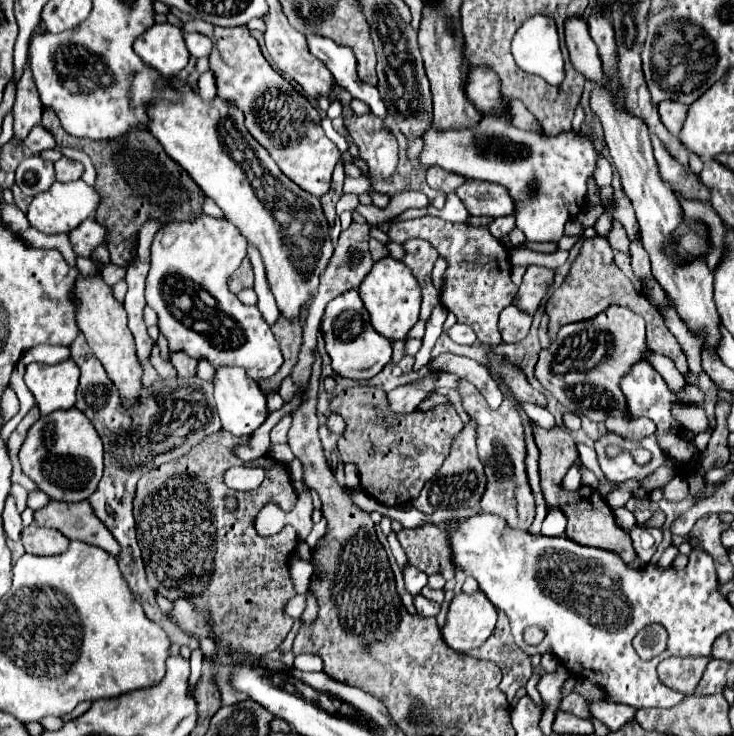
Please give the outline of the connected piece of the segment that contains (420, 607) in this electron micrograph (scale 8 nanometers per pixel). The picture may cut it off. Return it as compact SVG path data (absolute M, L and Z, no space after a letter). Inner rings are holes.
M416 596L414 606L416 606L418 616L436 616L440 612L440 604L434 600L428 600L424 596Z

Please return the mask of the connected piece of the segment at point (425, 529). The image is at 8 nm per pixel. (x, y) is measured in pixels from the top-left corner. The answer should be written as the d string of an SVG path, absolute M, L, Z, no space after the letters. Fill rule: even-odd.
M422 524L410 530L400 530L398 542L406 550L408 562L426 574L442 574L454 578L456 568L450 558L450 532L436 524Z

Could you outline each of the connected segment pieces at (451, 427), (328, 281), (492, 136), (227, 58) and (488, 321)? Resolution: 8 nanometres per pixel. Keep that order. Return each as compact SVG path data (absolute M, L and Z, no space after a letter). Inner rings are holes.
M376 386L348 388L332 400L330 408L346 420L346 430L338 440L342 460L358 464L360 486L368 496L384 506L410 504L426 480L438 472L450 454L454 436L464 428L454 406L448 404L444 404L444 408L430 410L430 416L418 416L418 412L394 416L388 410L386 394Z
M354 212L354 222L350 224L350 228L348 228L348 230L342 230L342 234L340 234L340 238L338 238L338 242L336 242L336 248L334 248L334 256L330 258L328 268L326 268L324 274L320 276L318 294L312 298L312 302L310 302L310 306L308 306L308 318L306 318L306 322L304 322L304 342L302 342L302 348L300 348L300 354L298 354L298 362L296 362L296 366L292 368L292 374L290 374L290 378L294 380L294 384L298 386L298 390L294 392L294 398L292 398L290 402L286 402L280 410L270 412L266 424L262 426L264 430L270 430L282 416L292 414L292 412L304 402L304 394L306 394L306 388L308 388L308 382L310 382L310 376L312 376L314 360L316 360L316 358L314 358L316 336L318 336L318 330L320 330L320 320L322 320L322 314L324 314L326 304L328 304L332 298L336 298L338 294L344 294L344 292L348 292L348 290L356 290L356 288L360 286L360 282L364 280L364 276L370 272L372 264L374 264L374 260L372 260L372 256L370 256L370 252L368 252L368 240L370 240L368 230L370 230L368 222L366 222L358 212Z
M482 118L480 124L476 124L470 130L448 130L448 132L436 132L434 128L430 128L428 134L424 134L424 150L420 156L420 162L430 168L430 166L440 166L448 172L454 174L462 174L464 178L476 178L476 180L490 180L490 182L498 182L502 186L506 186L512 194L514 200L520 200L520 208L518 208L518 220L516 226L524 232L526 240L530 242L552 242L552 240L560 240L564 234L564 224L574 218L584 206L586 206L586 180L592 176L594 166L596 166L596 148L592 144L592 140L584 134L574 134L574 132L566 132L566 134L558 134L558 136L544 136L538 132L526 132L526 130L518 130L516 126L512 126L510 122L506 124L504 118ZM480 138L488 138L488 140L500 140L502 142L502 152L498 152L498 156L492 156L494 152L488 152L488 144L480 144ZM536 182L538 184L538 192L534 200L528 200L528 184Z
M192 20L184 24L184 30L206 34L214 42L210 54L210 72L216 78L218 96L244 112L248 132L268 150L278 168L302 190L314 196L326 194L330 190L332 170L340 158L340 150L326 138L320 126L322 116L310 104L310 100L304 98L266 62L248 26L222 28L204 20Z
M424 216L416 220L396 222L390 232L390 240L402 244L410 238L428 240L440 256L448 260L448 270L444 276L442 288L442 304L452 310L460 324L472 326L480 344L498 346L502 344L498 332L498 314L502 308L510 306L518 286L510 280L510 256L508 248L494 236L490 236L488 228L474 228L458 222L446 222L436 216Z

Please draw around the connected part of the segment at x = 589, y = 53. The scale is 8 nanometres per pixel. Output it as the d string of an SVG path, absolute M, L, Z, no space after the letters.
M570 18L566 22L566 48L574 70L586 80L598 84L598 80L602 80L602 62L582 18Z

